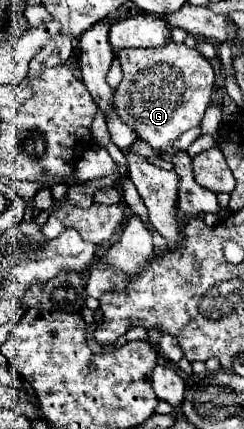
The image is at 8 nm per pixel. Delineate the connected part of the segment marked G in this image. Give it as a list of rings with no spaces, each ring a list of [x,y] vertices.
[[[170,41],[162,49],[120,49],[118,61],[122,63],[124,79],[114,93],[114,107],[118,109],[118,117],[122,117],[126,125],[132,125],[134,133],[138,133],[138,139],[146,141],[154,151],[162,153],[184,131],[200,125],[204,111],[212,101],[212,89],[214,89],[214,69],[210,61],[206,61],[206,57],[194,53],[194,49],[186,47],[184,43]]]

